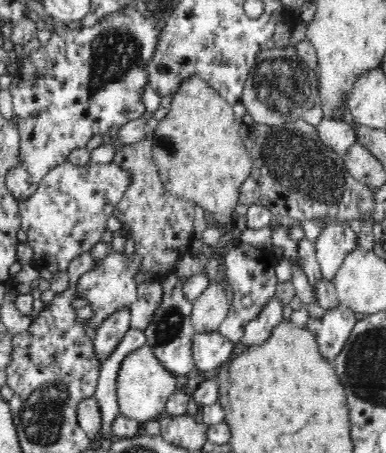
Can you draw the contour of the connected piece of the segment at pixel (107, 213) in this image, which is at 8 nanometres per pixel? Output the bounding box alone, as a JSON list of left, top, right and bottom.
[19,161,133,274]

